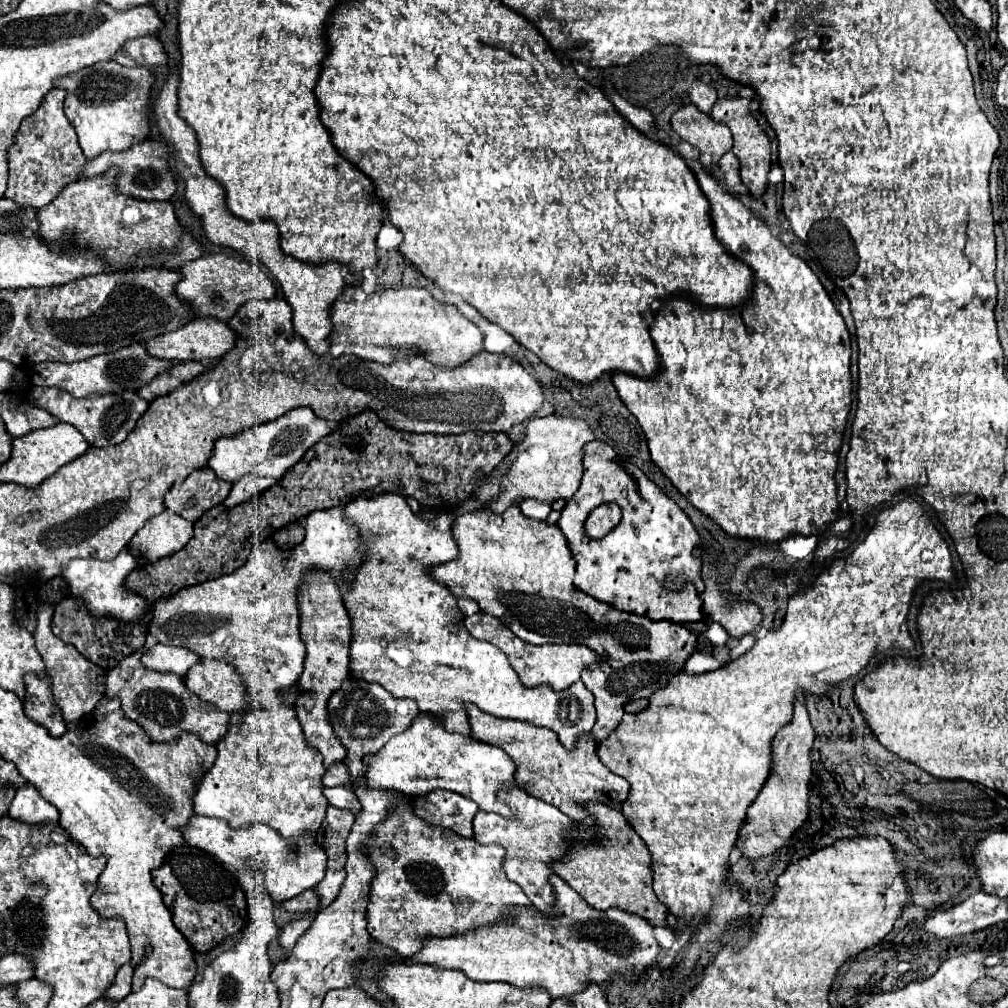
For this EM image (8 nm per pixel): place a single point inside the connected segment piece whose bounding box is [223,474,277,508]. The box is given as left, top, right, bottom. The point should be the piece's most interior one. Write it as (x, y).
(250, 485)

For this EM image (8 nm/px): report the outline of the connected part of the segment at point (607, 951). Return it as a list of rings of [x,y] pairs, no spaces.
[[[557,874],[549,876],[549,884],[555,892],[553,912],[535,906],[529,910],[525,906],[525,910],[513,910],[513,920],[509,918],[509,922],[469,930],[469,934],[457,934],[457,938],[429,938],[421,946],[421,954],[407,958],[407,964],[461,970],[475,982],[501,980],[519,988],[543,986],[551,996],[567,996],[583,990],[587,980],[607,988],[611,974],[619,970],[633,984],[639,972],[657,960],[661,948],[655,940],[653,926],[645,918],[617,908],[597,910]]]

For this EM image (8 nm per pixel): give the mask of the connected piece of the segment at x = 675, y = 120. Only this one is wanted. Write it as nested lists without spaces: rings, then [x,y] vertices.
[[[687,104],[673,114],[671,126],[683,140],[699,148],[699,152],[711,154],[713,162],[717,162],[733,146],[729,128],[721,122],[715,122],[711,116],[703,114],[693,104]]]

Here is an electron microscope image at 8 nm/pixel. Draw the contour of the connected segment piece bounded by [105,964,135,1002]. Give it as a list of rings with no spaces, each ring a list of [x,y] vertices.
[[[131,964],[121,966],[117,976],[115,976],[115,982],[105,992],[105,998],[117,1002],[117,1000],[123,1000],[125,996],[129,996],[131,994],[131,976],[133,976],[133,970],[135,970],[135,966],[131,966]]]

